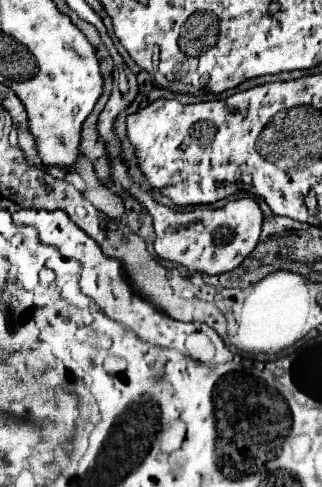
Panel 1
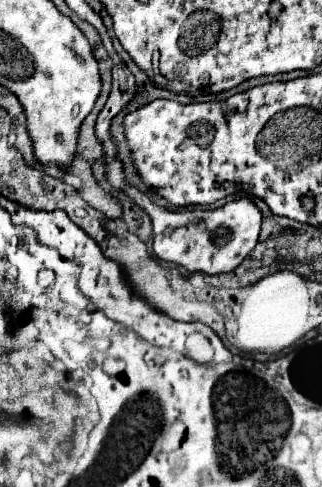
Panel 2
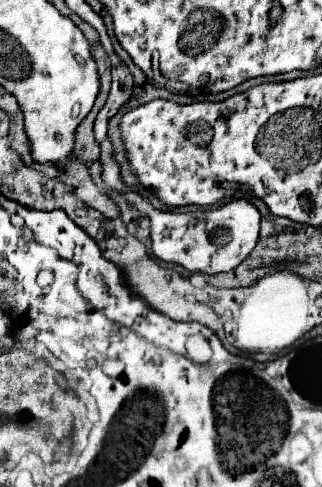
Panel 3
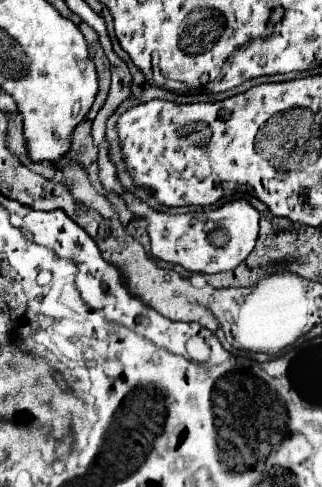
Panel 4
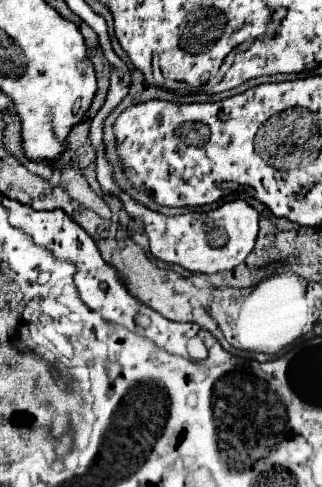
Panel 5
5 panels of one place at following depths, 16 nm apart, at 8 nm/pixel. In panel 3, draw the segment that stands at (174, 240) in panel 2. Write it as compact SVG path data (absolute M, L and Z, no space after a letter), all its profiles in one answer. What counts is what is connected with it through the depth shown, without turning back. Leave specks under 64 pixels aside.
M128 196L134 210L144 212L152 224L152 252L160 260L184 266L190 272L220 274L234 270L256 246L260 232L260 212L246 200L232 200L208 212L168 212L154 208L142 196Z

